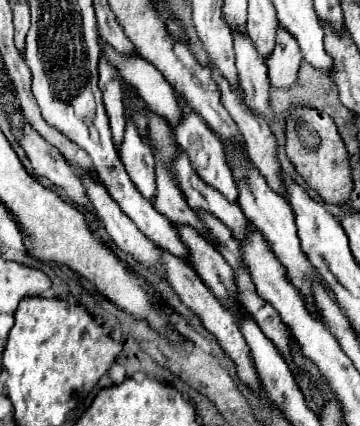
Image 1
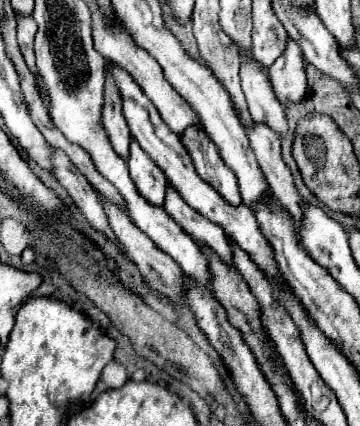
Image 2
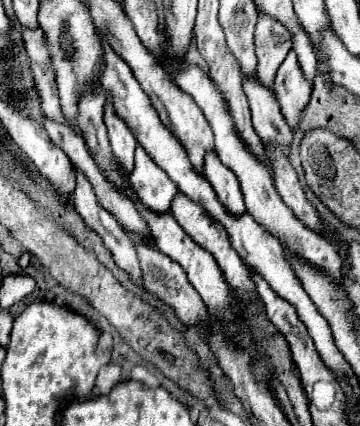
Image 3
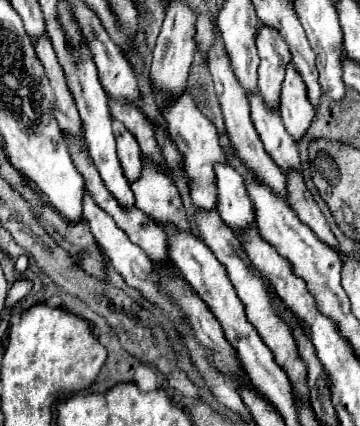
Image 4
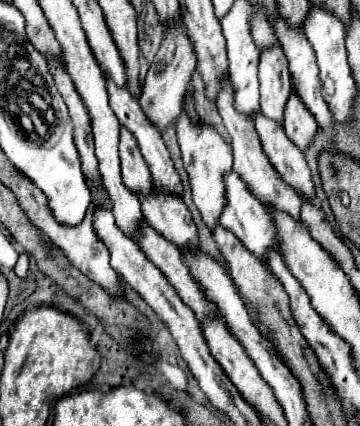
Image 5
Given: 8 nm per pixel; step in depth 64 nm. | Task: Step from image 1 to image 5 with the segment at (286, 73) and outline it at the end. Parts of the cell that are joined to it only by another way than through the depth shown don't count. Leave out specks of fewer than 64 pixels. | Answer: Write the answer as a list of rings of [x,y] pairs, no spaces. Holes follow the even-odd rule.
[[[292,88],[290,98],[284,106],[284,130],[286,136],[300,148],[306,150],[308,144],[312,142],[314,134],[316,134],[316,118],[312,116],[312,112],[306,108],[306,104],[300,100],[296,88]]]

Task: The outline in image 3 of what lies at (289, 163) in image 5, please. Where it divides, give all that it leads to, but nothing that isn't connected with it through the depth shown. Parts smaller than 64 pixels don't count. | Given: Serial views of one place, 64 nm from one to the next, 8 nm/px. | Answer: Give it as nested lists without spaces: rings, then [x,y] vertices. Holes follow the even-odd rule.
[[[244,76],[242,80],[244,94],[248,96],[250,110],[252,110],[252,124],[254,130],[262,140],[288,146],[292,140],[292,130],[282,116],[280,104],[272,90],[268,90],[256,76]]]

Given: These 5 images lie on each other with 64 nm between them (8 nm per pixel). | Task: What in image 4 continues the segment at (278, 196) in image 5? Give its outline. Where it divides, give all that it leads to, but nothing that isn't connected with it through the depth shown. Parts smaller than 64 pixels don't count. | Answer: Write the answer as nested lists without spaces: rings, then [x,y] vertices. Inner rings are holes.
[[[216,28],[216,40],[214,40],[214,44],[210,46],[206,58],[208,58],[208,68],[210,68],[210,74],[212,74],[212,80],[214,80],[218,104],[220,104],[220,110],[222,110],[222,116],[224,116],[226,132],[228,132],[228,136],[230,136],[230,140],[232,140],[232,146],[234,146],[236,154],[240,156],[240,160],[244,160],[244,164],[248,164],[248,168],[256,174],[258,180],[262,180],[264,184],[268,184],[278,196],[286,196],[286,190],[284,190],[284,174],[282,174],[282,170],[274,164],[274,160],[268,156],[268,152],[264,152],[262,140],[260,140],[258,132],[256,132],[254,126],[252,126],[248,98],[246,98],[244,88],[240,86],[240,82],[236,82],[236,74],[234,74],[234,70],[232,70],[232,64],[230,64],[230,58],[228,58],[228,52],[226,52],[226,48],[224,48],[222,34],[220,34],[218,28]]]

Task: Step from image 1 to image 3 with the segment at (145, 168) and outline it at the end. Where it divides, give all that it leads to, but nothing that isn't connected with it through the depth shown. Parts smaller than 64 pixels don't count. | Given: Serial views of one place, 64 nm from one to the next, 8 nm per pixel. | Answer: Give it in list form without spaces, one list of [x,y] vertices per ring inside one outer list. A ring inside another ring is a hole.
[[[136,146],[134,170],[130,174],[130,184],[134,186],[142,204],[154,212],[168,212],[172,196],[178,194],[176,184],[166,176],[162,168],[158,168],[152,158],[146,156],[144,148]]]

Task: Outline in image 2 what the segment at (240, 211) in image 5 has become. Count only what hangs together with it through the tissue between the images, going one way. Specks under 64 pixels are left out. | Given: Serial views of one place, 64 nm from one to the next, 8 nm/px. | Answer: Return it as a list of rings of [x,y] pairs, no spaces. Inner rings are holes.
[[[188,126],[180,140],[188,148],[198,176],[206,180],[228,204],[242,204],[236,176],[224,164],[220,150],[216,150],[216,144],[212,144],[208,134],[200,130],[200,126]]]

